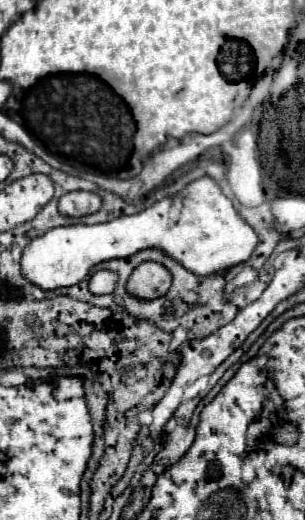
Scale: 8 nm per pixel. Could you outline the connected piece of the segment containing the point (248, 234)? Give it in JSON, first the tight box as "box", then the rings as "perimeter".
{"box":[21,177,257,289],"perimeter":[[[201,177],[191,181],[185,189],[181,189],[173,197],[165,197],[151,207],[147,207],[141,213],[135,215],[125,215],[117,217],[105,223],[95,223],[95,225],[69,225],[69,227],[55,227],[49,229],[47,233],[35,237],[23,251],[21,257],[21,269],[23,275],[39,285],[41,289],[57,289],[57,287],[71,287],[79,283],[83,277],[89,275],[91,267],[95,267],[101,261],[117,259],[117,257],[131,257],[133,253],[141,249],[163,249],[171,257],[175,257],[183,267],[191,269],[195,275],[211,275],[211,273],[221,273],[223,269],[229,269],[237,263],[243,263],[251,257],[251,253],[257,247],[257,233],[243,217],[237,213],[233,207],[231,199],[227,199],[221,191],[221,187],[211,179],[211,177]]]}

